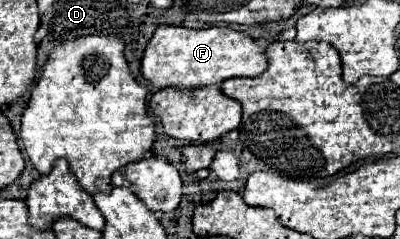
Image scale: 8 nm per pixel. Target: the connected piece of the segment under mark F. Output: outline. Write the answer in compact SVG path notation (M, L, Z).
M159 25L141 59L141 75L157 89L199 89L219 85L231 77L257 77L265 71L265 67L265 49L257 47L249 35L229 27L187 29Z

